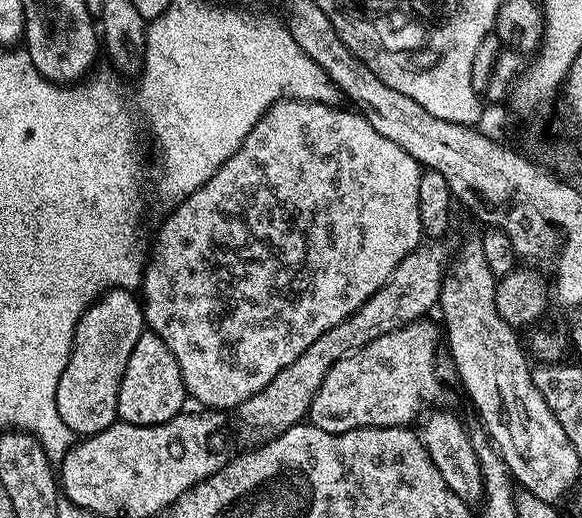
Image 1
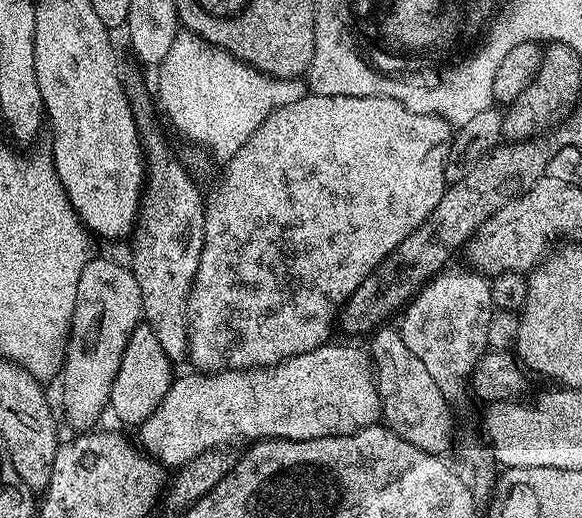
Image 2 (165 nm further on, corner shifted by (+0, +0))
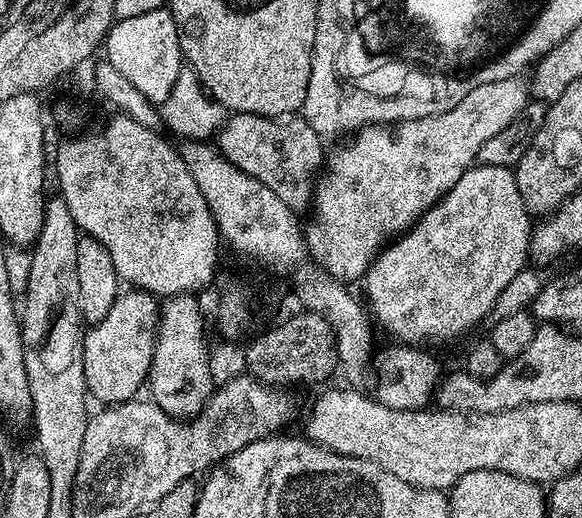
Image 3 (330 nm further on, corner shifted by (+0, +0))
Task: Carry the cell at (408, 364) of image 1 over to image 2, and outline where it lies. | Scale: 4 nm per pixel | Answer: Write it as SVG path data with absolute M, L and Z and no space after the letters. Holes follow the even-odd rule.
M329 342L306 354L298 354L274 364L271 368L225 372L192 370L189 376L177 375L154 414L139 425L139 447L165 469L176 470L198 454L223 449L223 444L240 444L243 440L313 440L327 436L349 436L359 428L368 427L374 420L372 408L368 405L374 400L374 372L369 361L364 360L360 360L354 349Z

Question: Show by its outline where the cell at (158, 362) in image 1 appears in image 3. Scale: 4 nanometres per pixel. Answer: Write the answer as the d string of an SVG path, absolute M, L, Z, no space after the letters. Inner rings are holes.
M124 290L117 296L114 306L110 306L110 314L91 325L84 333L84 373L89 397L93 401L101 400L104 406L124 404L128 400L137 399L136 392L145 387L150 370L150 362L156 345L156 325L160 314L160 304L151 292Z

